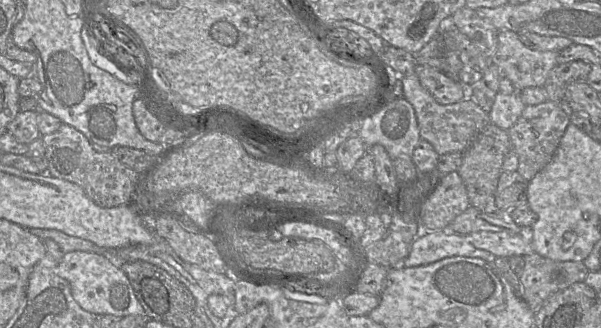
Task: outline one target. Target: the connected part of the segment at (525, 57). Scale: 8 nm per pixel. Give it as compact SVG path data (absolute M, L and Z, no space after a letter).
M501 30L498 47L491 63L500 71L500 80L507 77L516 91L543 87L549 73L557 65L557 51L537 51L525 46L517 32Z

